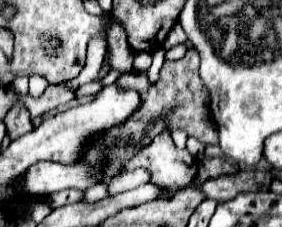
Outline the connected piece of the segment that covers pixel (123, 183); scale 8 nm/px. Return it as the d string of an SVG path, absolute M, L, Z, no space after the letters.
M135 168L131 172L119 174L119 176L115 176L113 180L107 182L107 186L111 188L111 194L109 196L115 196L115 194L125 192L125 190L131 190L131 188L137 188L137 186L149 182L149 180L151 180L151 174L145 168Z

